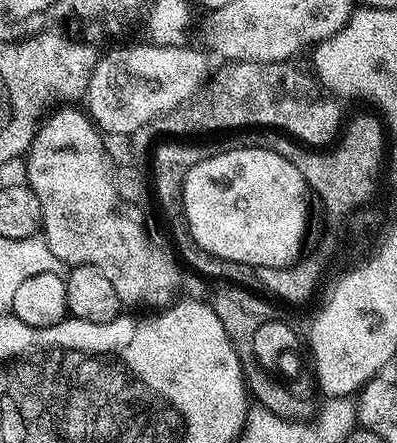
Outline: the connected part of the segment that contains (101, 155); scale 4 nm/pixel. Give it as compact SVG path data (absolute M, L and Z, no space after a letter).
M60 106L55 109L41 123L40 129L36 131L36 136L32 139L32 146L26 153L26 161L28 160L28 177L26 183L29 188L34 190L34 194L38 194L38 202L42 206L42 236L47 241L50 250L55 257L60 258L67 266L75 266L77 264L93 264L98 266L98 270L102 270L102 274L106 274L106 278L110 278L110 282L114 286L114 291L118 293L121 305L130 307L132 310L163 310L177 299L176 291L180 288L180 268L177 253L174 251L173 245L167 239L163 240L156 232L148 229L148 224L144 221L144 216L137 205L126 202L118 194L118 190L114 190L114 159L108 153L108 148L104 145L105 137L94 127L91 119L83 111L79 112L76 106Z

